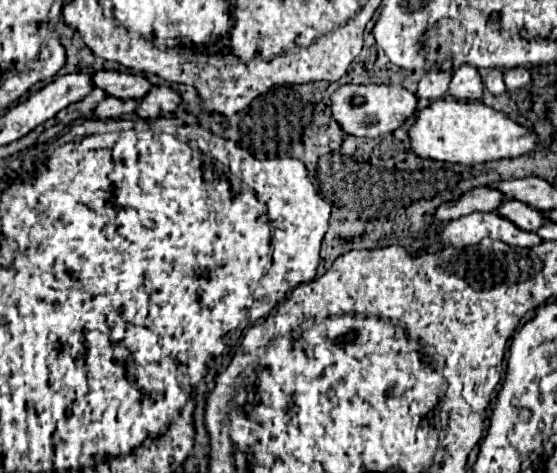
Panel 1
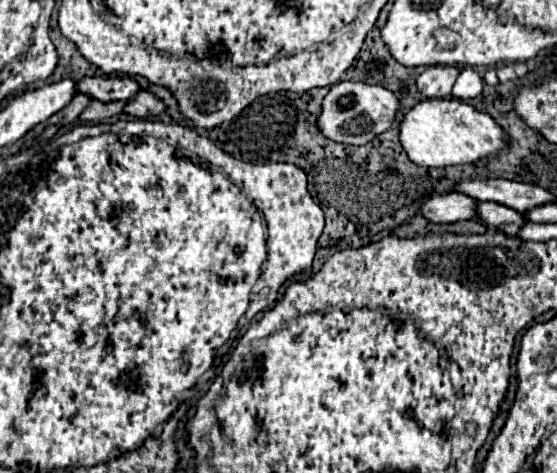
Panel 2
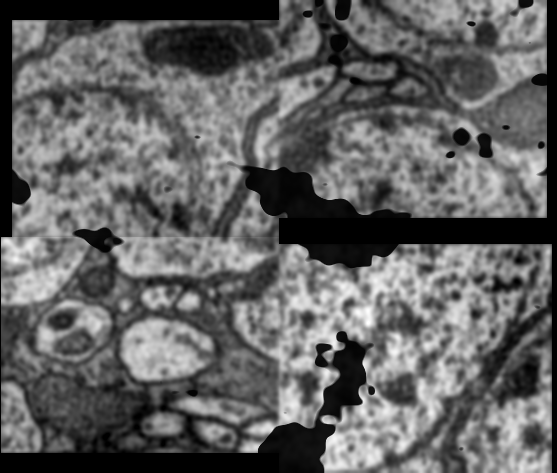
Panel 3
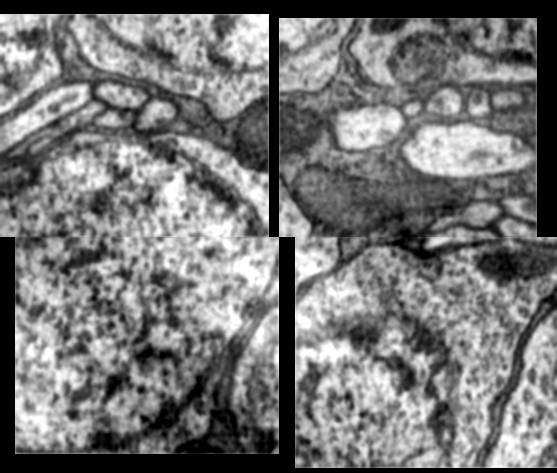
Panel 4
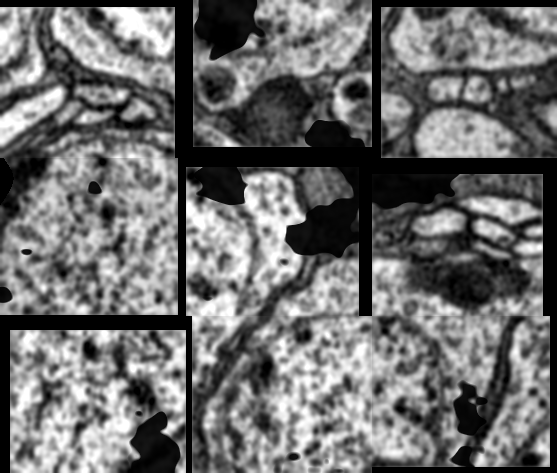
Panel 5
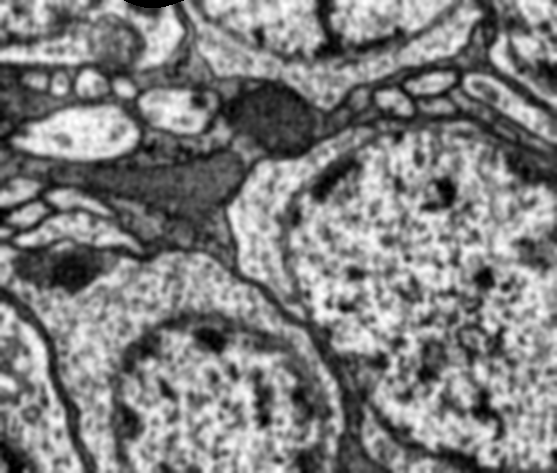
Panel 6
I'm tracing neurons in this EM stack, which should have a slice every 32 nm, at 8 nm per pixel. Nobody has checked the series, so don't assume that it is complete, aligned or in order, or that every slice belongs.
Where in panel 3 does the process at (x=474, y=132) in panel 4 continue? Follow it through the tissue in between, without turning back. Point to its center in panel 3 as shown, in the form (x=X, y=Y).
(x=155, y=350)

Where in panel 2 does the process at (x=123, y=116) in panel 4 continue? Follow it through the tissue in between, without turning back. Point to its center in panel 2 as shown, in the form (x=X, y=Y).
(x=97, y=111)

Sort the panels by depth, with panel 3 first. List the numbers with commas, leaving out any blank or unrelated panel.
3, 2, 5, 1, 6, 4

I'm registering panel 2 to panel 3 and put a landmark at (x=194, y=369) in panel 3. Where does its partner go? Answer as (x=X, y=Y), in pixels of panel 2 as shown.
(x=472, y=153)

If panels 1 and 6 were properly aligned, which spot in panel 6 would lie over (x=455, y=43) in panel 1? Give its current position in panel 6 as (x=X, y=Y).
(x=101, y=43)

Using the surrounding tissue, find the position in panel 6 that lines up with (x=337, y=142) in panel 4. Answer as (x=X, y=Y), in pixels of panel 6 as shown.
(x=199, y=125)

